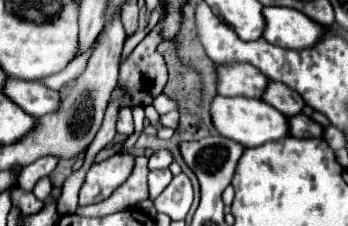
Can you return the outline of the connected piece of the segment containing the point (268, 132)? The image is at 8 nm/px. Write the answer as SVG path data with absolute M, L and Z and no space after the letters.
M217 96L211 104L211 118L221 136L231 138L231 140L243 144L245 148L261 146L265 142L275 142L275 140L283 140L289 136L287 116L281 114L279 110L275 110L271 104L267 104L263 100L255 100L255 98Z

